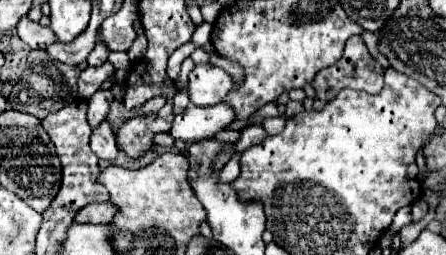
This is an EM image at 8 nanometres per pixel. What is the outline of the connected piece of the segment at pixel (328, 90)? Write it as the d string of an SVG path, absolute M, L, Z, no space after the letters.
M353 36L345 44L343 58L337 60L333 66L317 72L313 86L321 102L333 100L343 88L377 94L383 88L383 68L369 54L361 36Z

